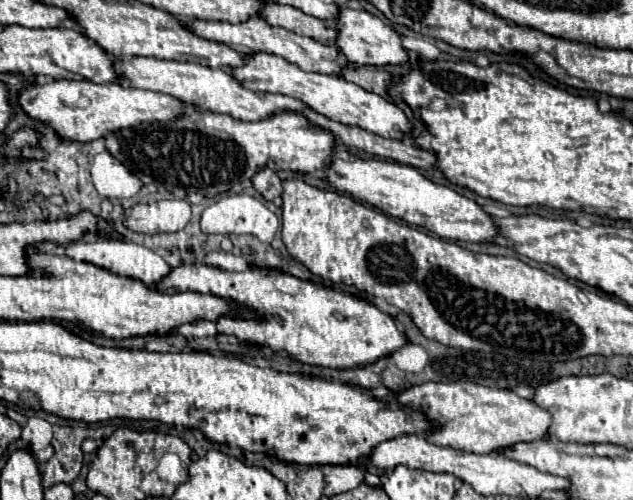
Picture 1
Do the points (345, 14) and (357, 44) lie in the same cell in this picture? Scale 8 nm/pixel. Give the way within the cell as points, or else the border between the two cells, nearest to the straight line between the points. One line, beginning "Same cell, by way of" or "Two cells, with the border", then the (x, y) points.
Same cell, by way of (356, 42)

